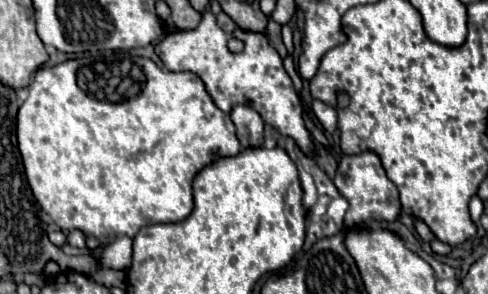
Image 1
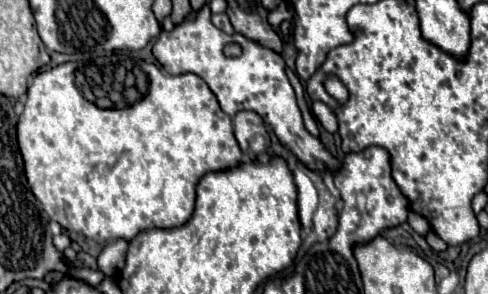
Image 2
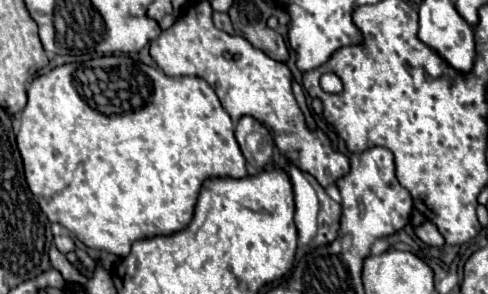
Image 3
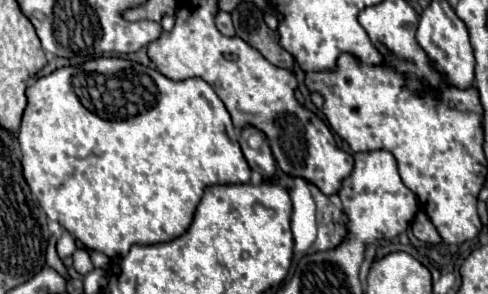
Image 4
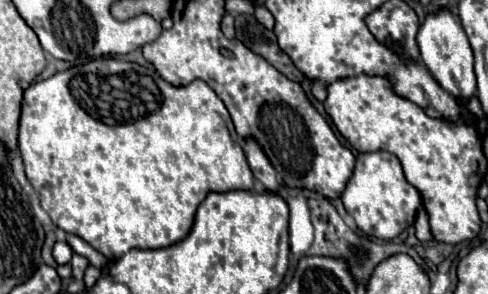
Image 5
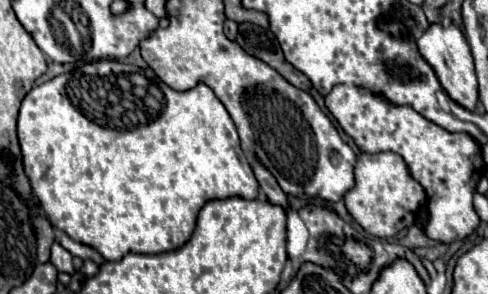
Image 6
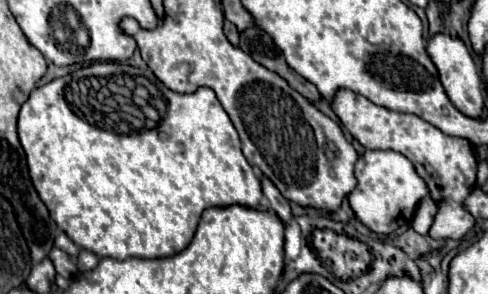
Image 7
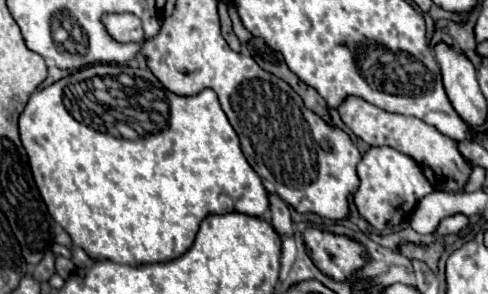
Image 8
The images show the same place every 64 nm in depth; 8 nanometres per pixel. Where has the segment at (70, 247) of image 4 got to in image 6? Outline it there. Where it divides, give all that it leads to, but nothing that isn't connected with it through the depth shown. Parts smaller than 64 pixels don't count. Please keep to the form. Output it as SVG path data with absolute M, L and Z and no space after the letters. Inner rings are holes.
M58 242L52 244L52 256L50 256L50 262L60 270L60 272L66 272L66 274L74 274L74 266L72 266L72 256L68 250L64 250Z

